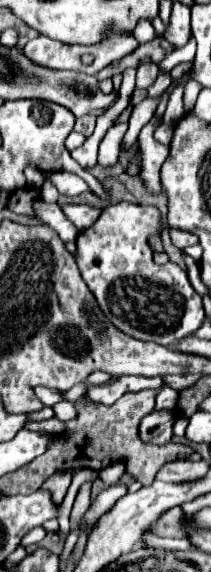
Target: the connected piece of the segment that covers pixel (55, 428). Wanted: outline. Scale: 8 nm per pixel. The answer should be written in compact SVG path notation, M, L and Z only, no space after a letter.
M56 417L42 421L28 421L25 428L32 431L44 430L52 434L60 434L65 430L63 422Z

